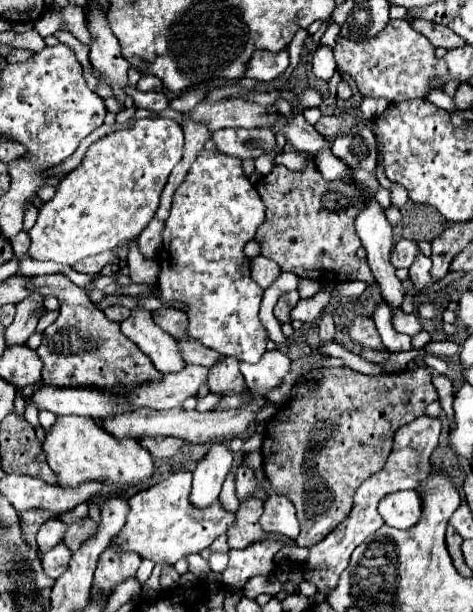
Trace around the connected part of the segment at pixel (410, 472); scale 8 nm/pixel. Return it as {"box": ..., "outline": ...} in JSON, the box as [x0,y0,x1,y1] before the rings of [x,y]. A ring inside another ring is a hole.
{"box":[304,416,440,594],"outline":[[[422,416],[422,418],[416,418],[414,422],[402,426],[402,430],[398,430],[398,436],[394,436],[394,448],[392,448],[384,468],[378,474],[370,476],[366,482],[362,482],[362,486],[356,490],[352,512],[348,514],[348,518],[340,526],[336,526],[324,540],[320,540],[318,544],[312,546],[312,554],[306,560],[304,578],[310,580],[312,584],[316,584],[322,594],[326,594],[326,590],[332,590],[336,586],[342,570],[350,562],[350,554],[354,552],[354,548],[360,546],[370,534],[374,534],[384,524],[384,520],[380,518],[380,514],[376,510],[378,502],[392,492],[418,488],[420,482],[428,478],[430,454],[438,446],[438,436],[440,436],[438,418]]]}

